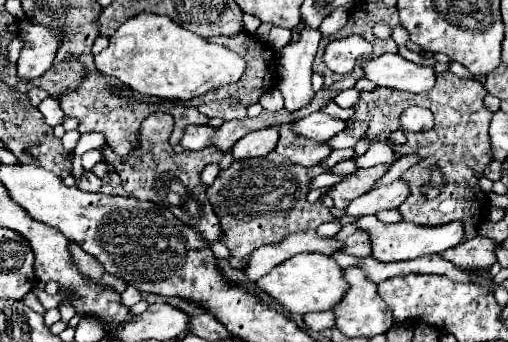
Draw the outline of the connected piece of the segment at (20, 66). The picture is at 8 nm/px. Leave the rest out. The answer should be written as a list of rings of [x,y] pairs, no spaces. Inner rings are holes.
[[[22,20],[18,36],[24,40],[24,48],[16,64],[18,78],[32,82],[34,78],[40,78],[46,70],[52,68],[52,60],[60,46],[62,34],[56,30],[48,30],[44,26],[30,24],[28,20]]]

